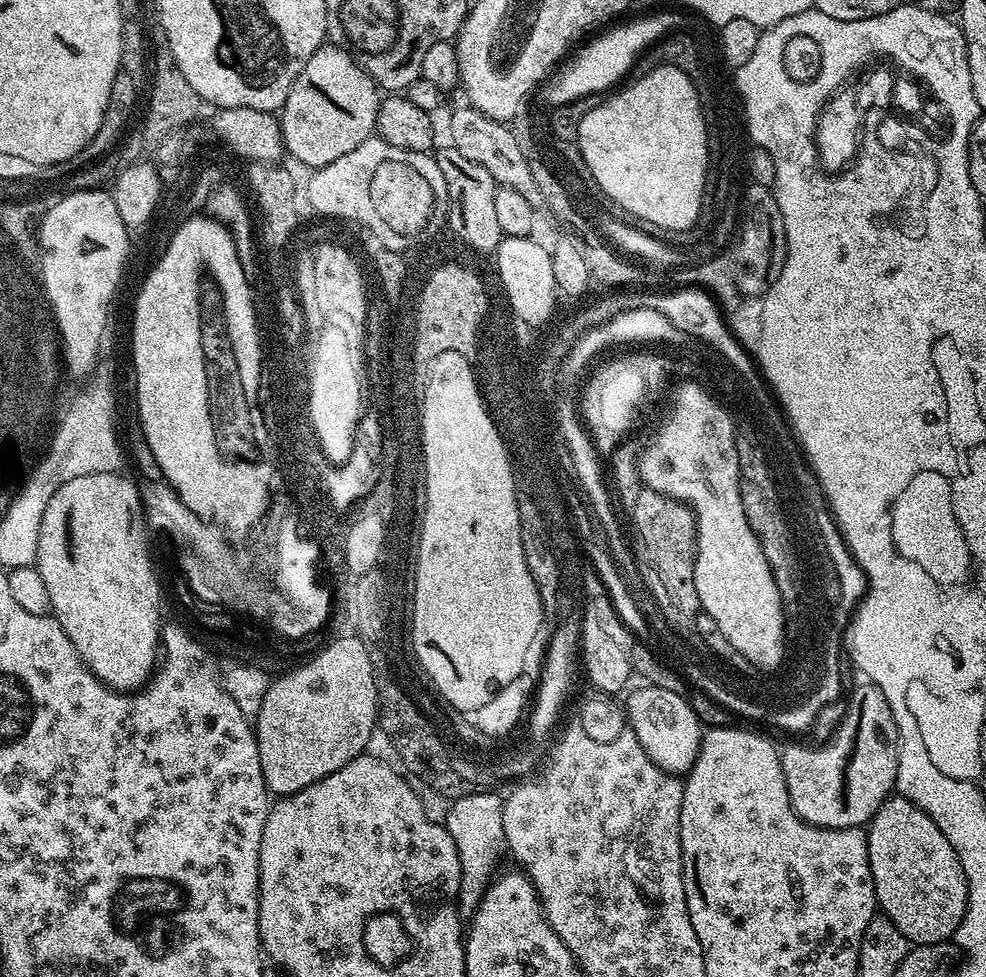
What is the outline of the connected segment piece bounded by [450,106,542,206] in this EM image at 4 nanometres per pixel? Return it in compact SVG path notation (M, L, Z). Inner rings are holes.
M463 107L451 109L452 147L458 150L458 154L478 162L478 166L486 166L486 170L490 170L490 178L494 178L497 185L518 190L533 206L539 205L542 197L533 187L534 181L529 163L525 155L522 154L521 147L518 146L518 141L511 127L507 123L490 118L476 108Z

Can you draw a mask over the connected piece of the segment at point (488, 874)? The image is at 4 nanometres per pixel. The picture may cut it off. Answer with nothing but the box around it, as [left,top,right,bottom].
[442,790,504,910]

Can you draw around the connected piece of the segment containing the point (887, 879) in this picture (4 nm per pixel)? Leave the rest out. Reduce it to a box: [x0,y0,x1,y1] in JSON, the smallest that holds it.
[866,794,968,945]

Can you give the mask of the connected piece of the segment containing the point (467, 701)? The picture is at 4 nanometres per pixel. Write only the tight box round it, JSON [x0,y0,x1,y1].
[414,350,546,708]

